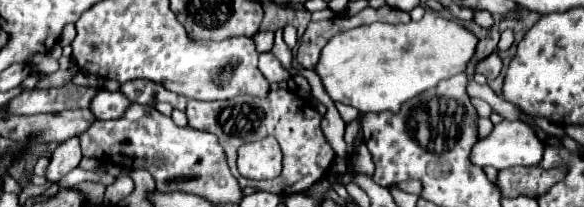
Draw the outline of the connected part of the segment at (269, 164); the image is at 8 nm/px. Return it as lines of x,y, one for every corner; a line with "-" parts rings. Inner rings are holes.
274,137
246,143
238,149
237,167
248,179
274,179
282,171
282,151

